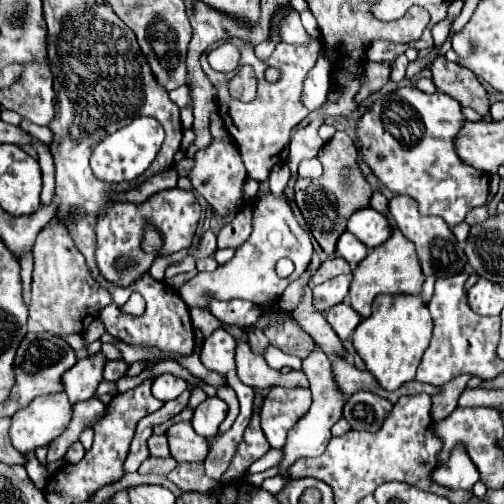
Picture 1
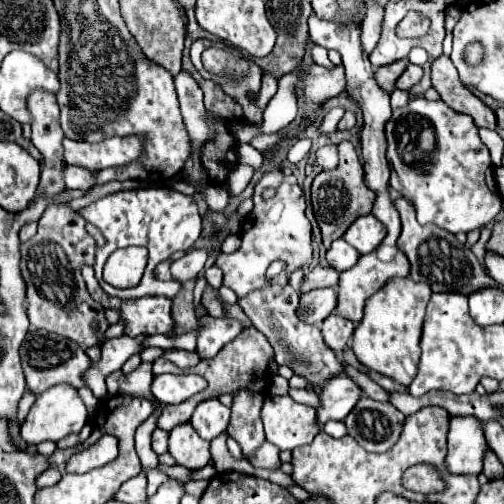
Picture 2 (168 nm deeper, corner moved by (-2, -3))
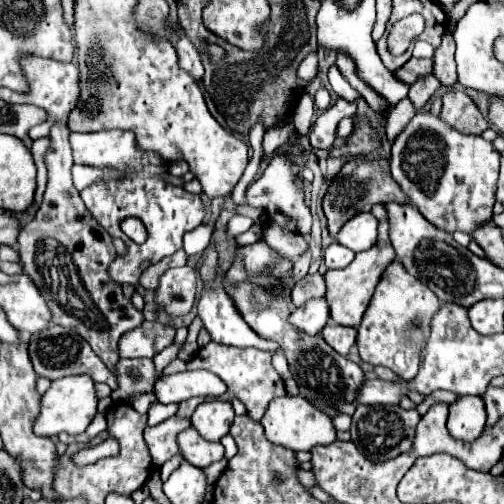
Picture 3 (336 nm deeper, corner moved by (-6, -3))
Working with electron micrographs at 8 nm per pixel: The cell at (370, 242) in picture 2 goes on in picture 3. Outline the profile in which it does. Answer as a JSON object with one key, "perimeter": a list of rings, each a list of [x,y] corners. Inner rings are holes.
{"perimeter":[[[360,212],[340,228],[336,240],[352,252],[368,250],[372,244],[376,244],[376,226],[378,220],[370,212]]]}

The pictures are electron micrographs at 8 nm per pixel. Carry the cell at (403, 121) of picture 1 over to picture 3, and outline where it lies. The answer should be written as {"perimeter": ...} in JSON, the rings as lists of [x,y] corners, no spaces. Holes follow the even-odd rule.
{"perimeter":[[[416,112],[392,144],[392,178],[402,186],[410,204],[444,232],[472,232],[492,218],[500,154],[482,136],[466,136],[448,128],[430,112]]]}

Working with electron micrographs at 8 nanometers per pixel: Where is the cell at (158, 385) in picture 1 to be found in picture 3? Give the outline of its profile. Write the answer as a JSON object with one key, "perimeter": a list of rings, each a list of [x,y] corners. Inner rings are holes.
{"perimeter":[[[208,370],[160,376],[154,386],[154,394],[162,404],[184,402],[192,396],[222,396],[224,392],[226,384]]]}

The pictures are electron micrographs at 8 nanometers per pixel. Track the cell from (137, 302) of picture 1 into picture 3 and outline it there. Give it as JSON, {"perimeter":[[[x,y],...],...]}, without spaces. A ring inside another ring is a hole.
{"perimeter":[[[54,124],[48,138],[50,148],[46,152],[46,168],[48,168],[48,186],[42,198],[42,204],[36,212],[36,218],[26,224],[18,236],[18,252],[22,258],[22,268],[32,276],[34,284],[40,288],[44,300],[48,300],[48,306],[52,308],[52,324],[60,324],[66,328],[72,328],[78,332],[92,350],[102,358],[102,362],[116,374],[116,364],[120,360],[118,356],[118,340],[130,332],[132,328],[138,328],[144,322],[144,314],[138,312],[130,298],[122,294],[122,288],[110,278],[108,266],[116,258],[116,250],[112,244],[112,236],[100,228],[96,218],[86,210],[78,190],[72,184],[72,150],[68,142],[68,126],[66,124]]]}

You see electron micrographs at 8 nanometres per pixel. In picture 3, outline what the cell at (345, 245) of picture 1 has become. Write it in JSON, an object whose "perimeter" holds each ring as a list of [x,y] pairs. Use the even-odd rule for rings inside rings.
{"perimeter":[[[338,242],[330,244],[324,250],[324,264],[326,264],[326,268],[346,268],[352,260],[354,260],[354,252],[344,248],[344,246],[340,246]]]}

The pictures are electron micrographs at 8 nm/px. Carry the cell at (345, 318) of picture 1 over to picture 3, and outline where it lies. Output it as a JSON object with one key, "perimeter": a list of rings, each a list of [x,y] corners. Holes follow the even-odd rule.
{"perimeter":[[[328,322],[322,330],[322,338],[342,356],[346,356],[350,352],[350,348],[356,342],[356,330],[348,328],[348,326],[340,326],[340,324],[332,324]]]}

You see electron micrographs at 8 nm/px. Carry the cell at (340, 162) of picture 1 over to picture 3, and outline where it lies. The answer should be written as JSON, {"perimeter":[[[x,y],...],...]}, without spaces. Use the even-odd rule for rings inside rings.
{"perimeter":[[[352,158],[344,164],[340,174],[334,178],[334,182],[328,188],[328,194],[324,198],[324,214],[328,218],[328,230],[332,236],[338,234],[338,230],[356,214],[370,212],[372,204],[386,204],[396,200],[398,204],[408,204],[408,196],[402,192],[400,186],[394,190],[394,178],[390,176],[390,162],[386,158],[378,160],[366,160],[366,158]]]}

